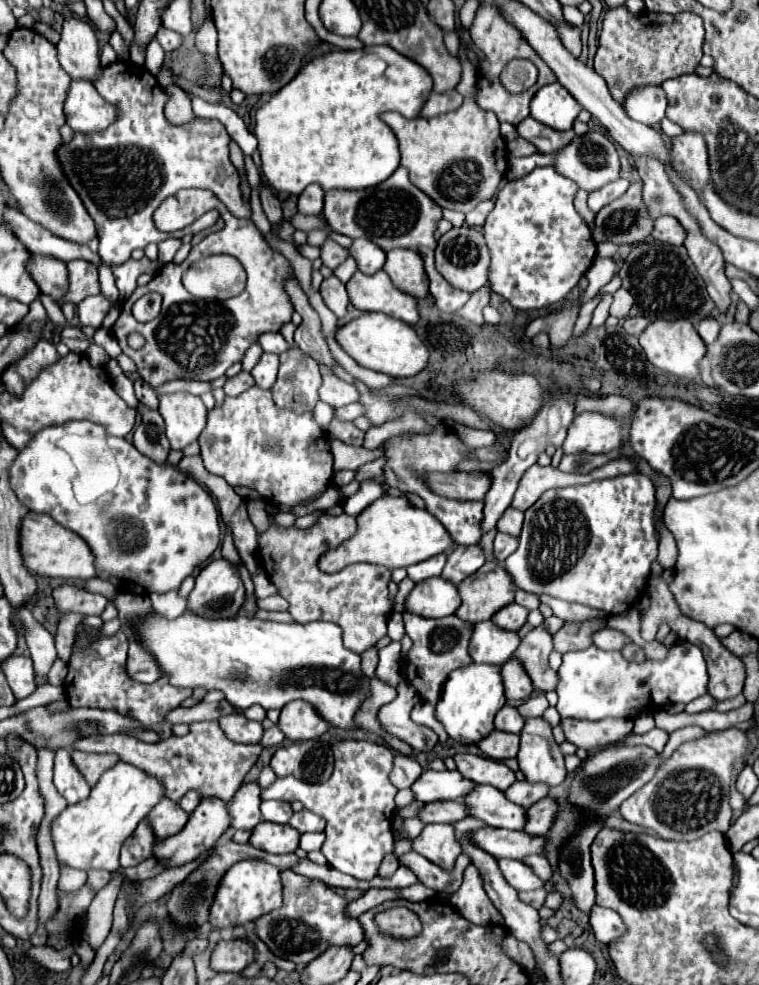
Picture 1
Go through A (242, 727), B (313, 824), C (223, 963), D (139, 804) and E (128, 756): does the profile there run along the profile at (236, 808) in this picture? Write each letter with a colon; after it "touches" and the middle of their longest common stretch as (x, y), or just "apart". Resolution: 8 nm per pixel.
A: apart
B: apart
C: apart
D: apart
E: touches (236, 792)

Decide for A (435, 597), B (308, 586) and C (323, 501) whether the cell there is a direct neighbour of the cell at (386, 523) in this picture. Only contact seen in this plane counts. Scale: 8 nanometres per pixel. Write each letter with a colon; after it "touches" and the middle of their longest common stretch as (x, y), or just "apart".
A: apart
B: touches (348, 564)
C: apart

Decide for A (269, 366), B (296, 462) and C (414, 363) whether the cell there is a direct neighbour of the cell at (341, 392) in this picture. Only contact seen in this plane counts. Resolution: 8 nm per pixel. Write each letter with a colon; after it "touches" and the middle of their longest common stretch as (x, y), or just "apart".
A: apart
B: apart
C: apart

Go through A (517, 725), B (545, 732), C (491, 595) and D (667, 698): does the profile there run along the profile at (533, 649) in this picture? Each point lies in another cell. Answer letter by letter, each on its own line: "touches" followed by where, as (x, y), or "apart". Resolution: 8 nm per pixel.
A: apart
B: apart
C: apart
D: touches (557, 680)

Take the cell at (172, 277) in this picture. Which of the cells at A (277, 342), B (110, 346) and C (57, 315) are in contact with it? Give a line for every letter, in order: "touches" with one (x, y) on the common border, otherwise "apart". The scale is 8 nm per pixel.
A: touches (265, 333)
B: touches (116, 340)
C: apart

